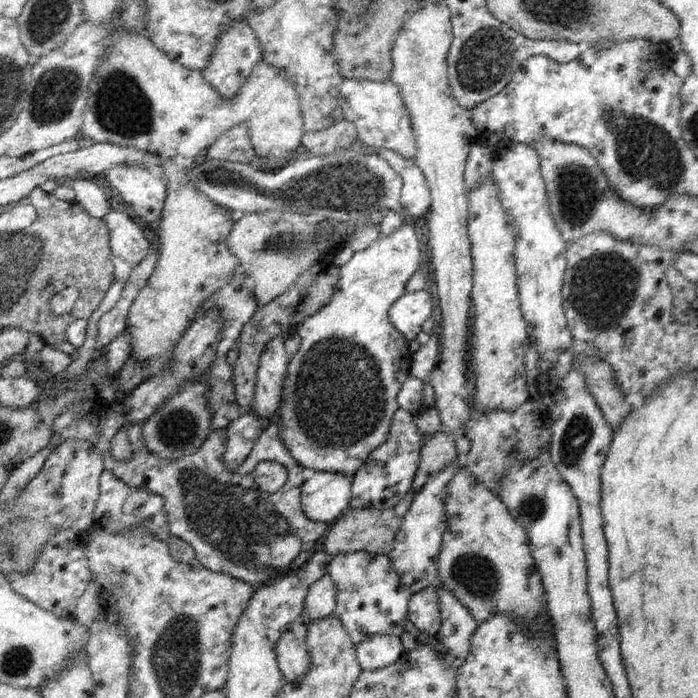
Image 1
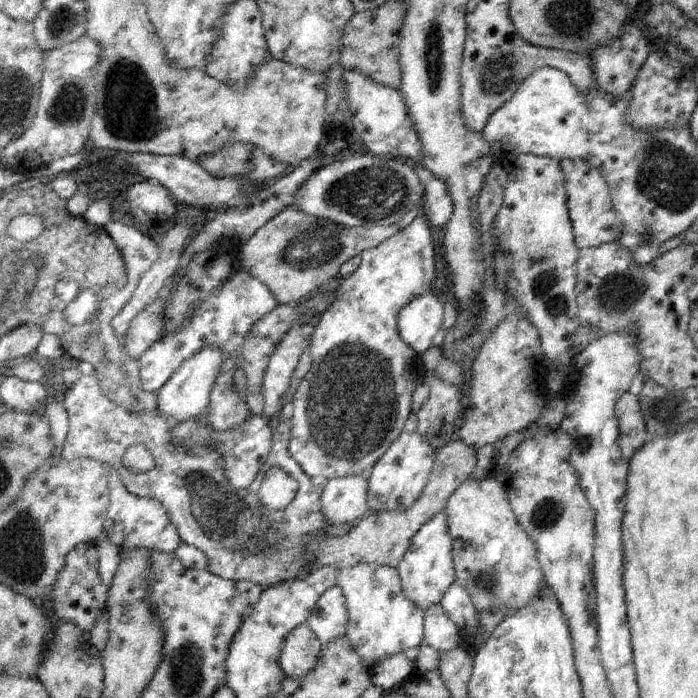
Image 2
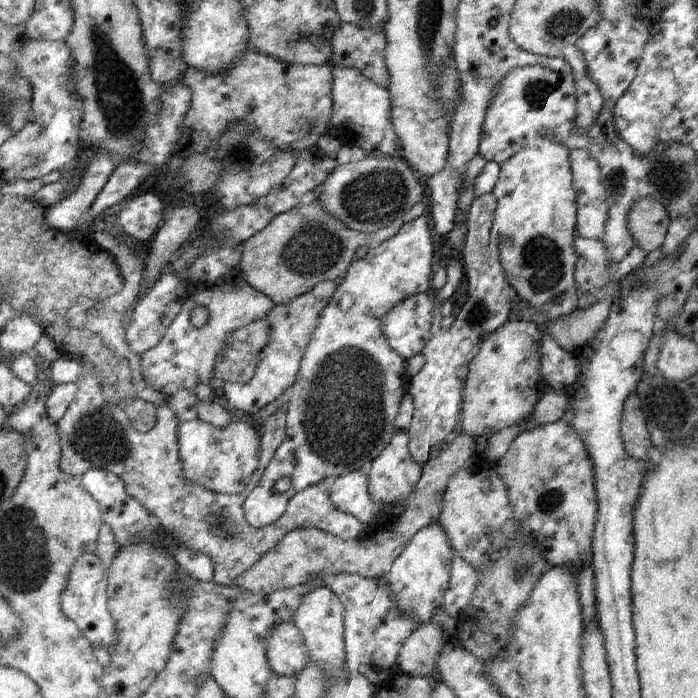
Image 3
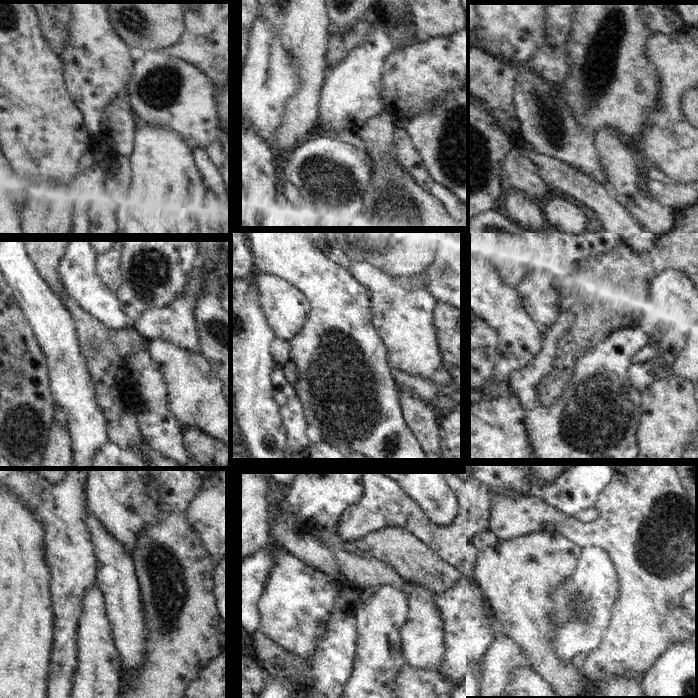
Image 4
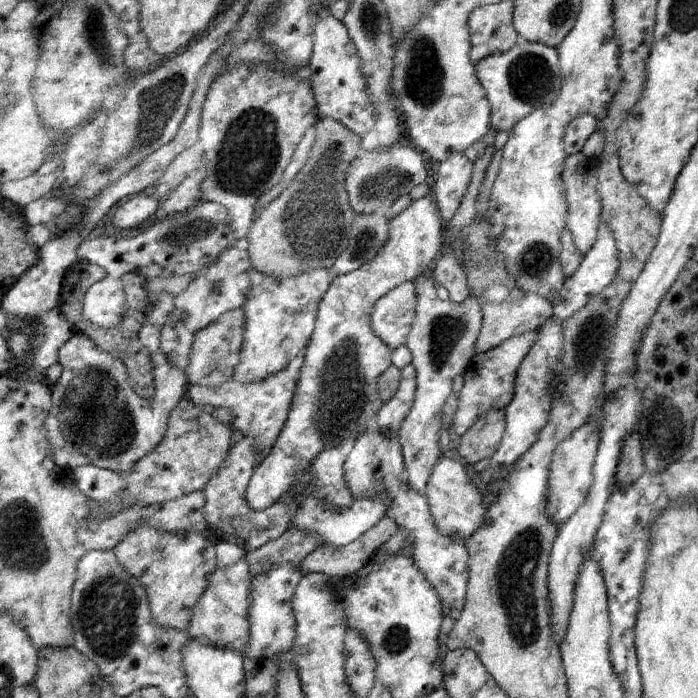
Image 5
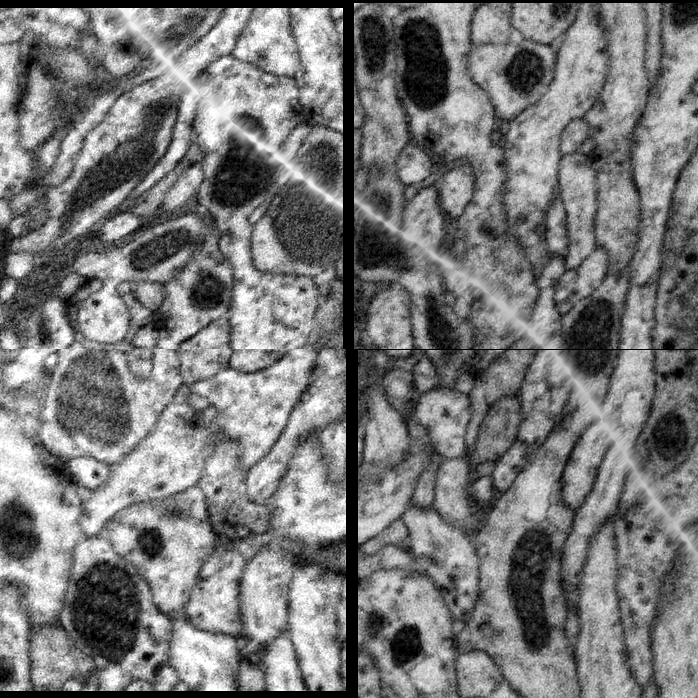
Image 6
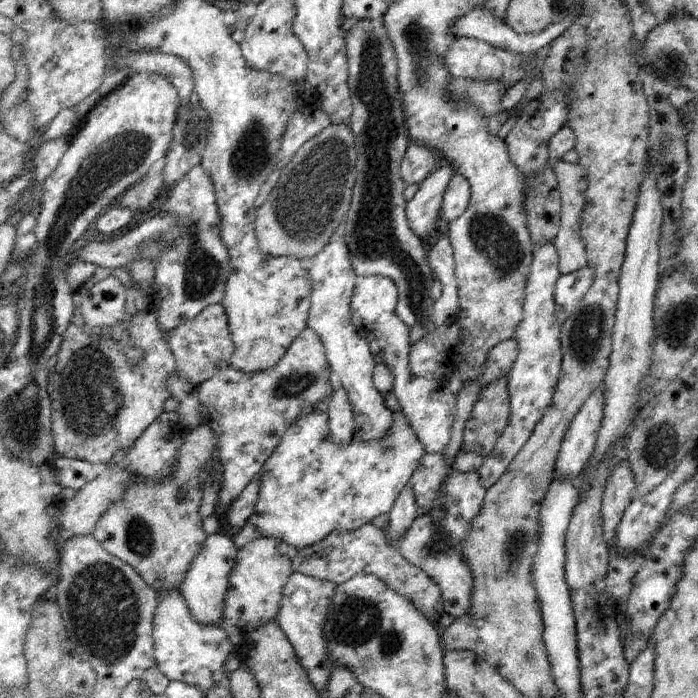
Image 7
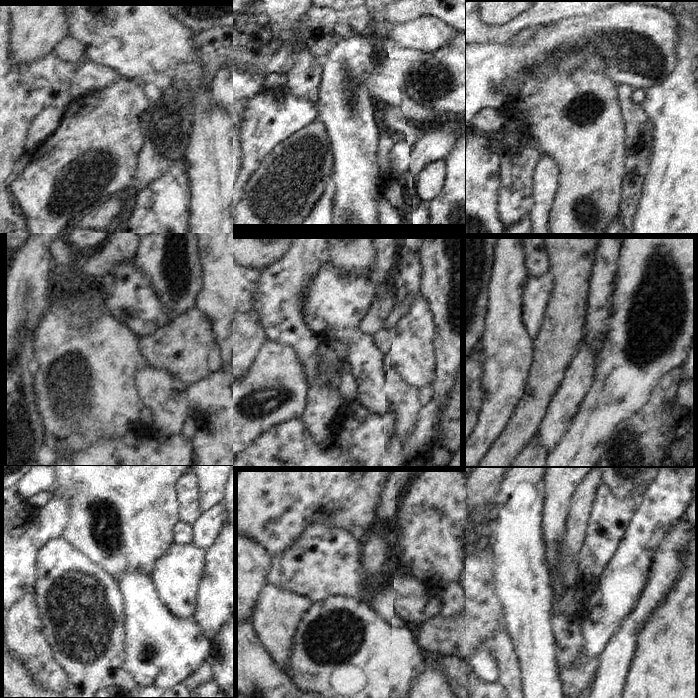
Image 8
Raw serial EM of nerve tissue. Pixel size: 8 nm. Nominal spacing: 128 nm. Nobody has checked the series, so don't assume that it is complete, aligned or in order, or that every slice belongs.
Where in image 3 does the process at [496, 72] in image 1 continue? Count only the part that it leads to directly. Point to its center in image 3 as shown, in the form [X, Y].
[485, 53]

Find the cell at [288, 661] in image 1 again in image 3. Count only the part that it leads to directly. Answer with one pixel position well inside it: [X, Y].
[288, 652]

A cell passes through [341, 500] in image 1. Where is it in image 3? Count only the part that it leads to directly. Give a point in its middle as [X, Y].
[350, 494]

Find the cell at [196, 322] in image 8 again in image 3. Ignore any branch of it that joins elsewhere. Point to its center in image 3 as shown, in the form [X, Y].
[239, 363]

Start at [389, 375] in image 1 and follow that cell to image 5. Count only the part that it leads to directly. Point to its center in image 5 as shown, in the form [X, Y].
[339, 391]

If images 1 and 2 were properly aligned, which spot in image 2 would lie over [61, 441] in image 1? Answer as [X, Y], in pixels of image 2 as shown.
[75, 449]

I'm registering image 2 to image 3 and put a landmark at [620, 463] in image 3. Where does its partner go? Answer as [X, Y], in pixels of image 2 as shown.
[617, 471]

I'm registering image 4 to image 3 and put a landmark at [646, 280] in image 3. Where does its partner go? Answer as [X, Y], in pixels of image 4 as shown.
[43, 296]

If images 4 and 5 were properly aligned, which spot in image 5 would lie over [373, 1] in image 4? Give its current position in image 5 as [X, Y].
[338, 7]

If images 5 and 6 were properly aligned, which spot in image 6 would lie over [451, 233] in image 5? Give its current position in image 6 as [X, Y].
[453, 232]

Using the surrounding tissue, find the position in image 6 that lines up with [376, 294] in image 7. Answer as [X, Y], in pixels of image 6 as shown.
[384, 299]

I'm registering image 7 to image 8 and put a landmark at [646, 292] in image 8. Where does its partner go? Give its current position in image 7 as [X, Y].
[676, 295]

